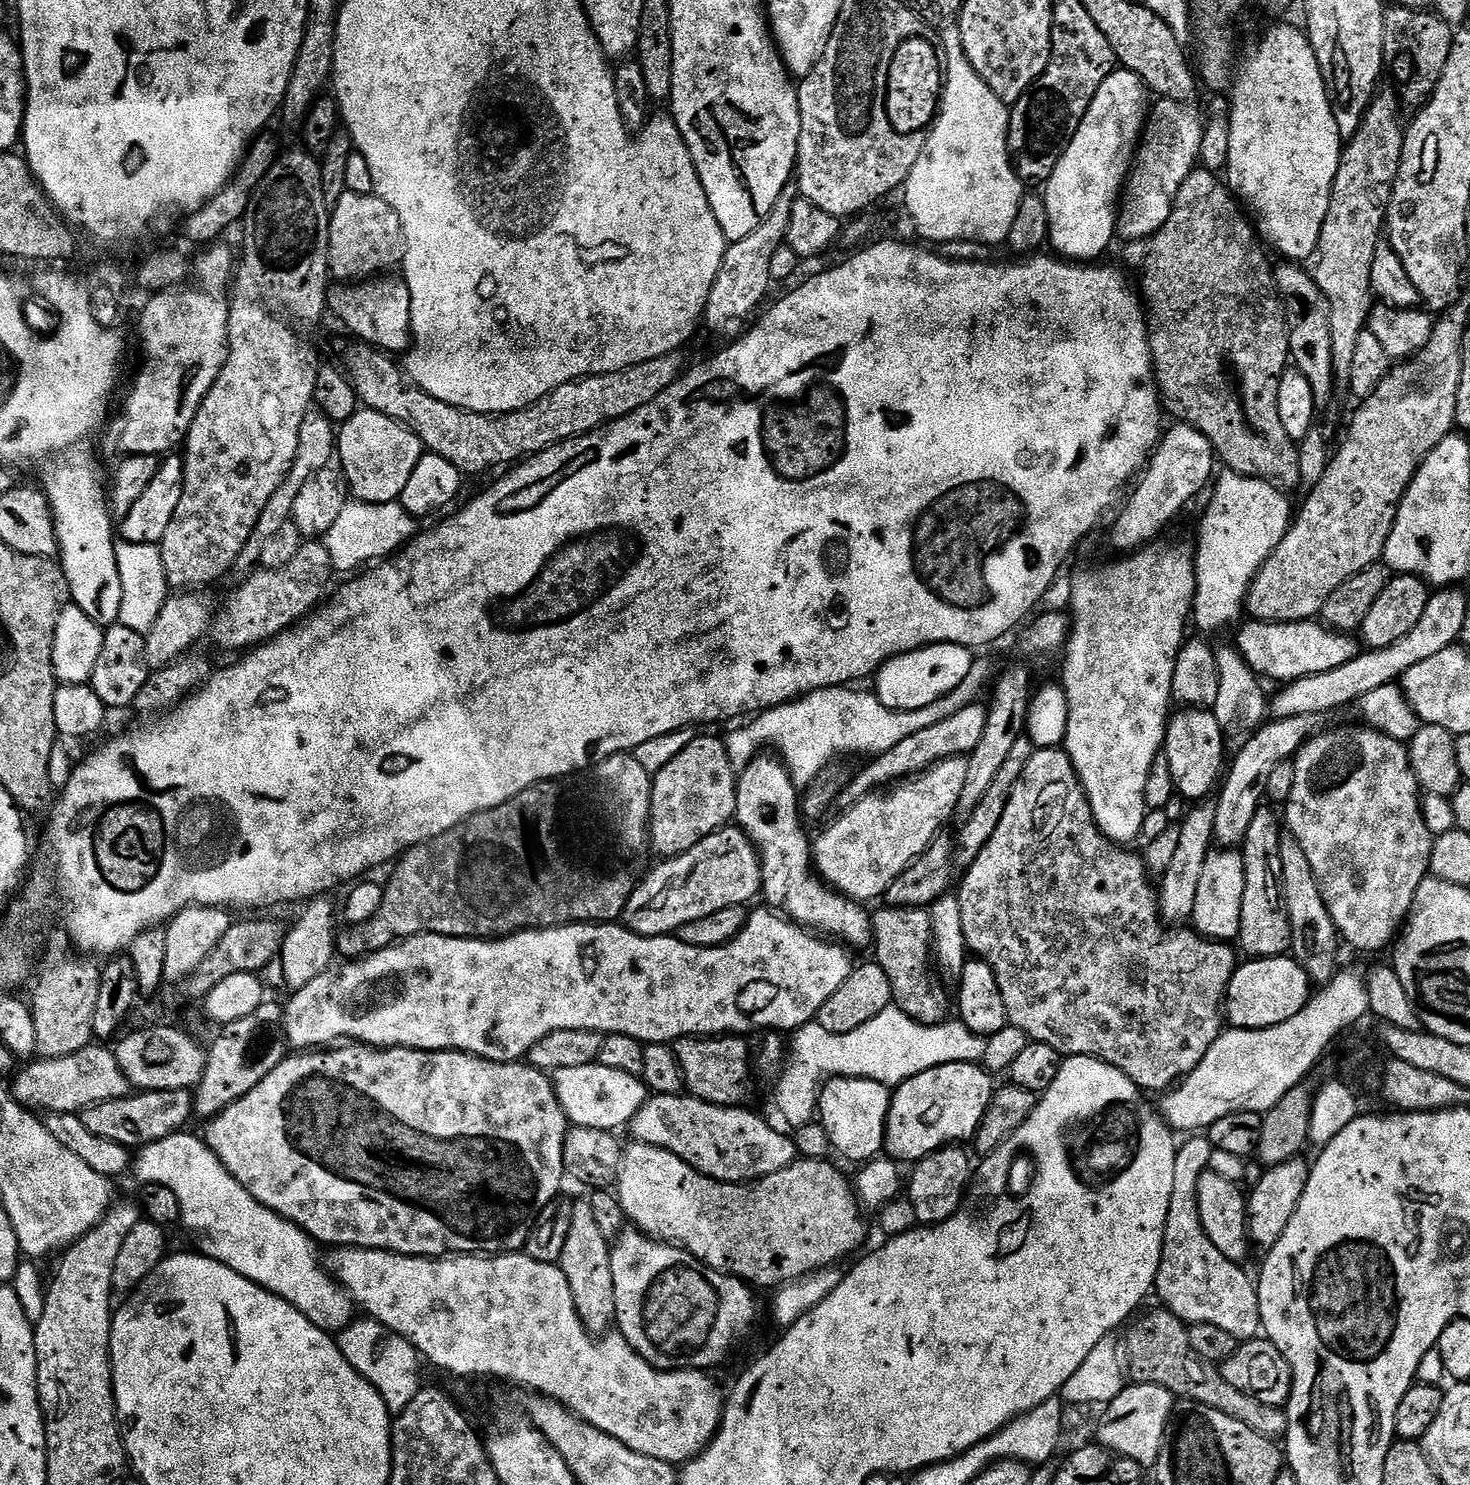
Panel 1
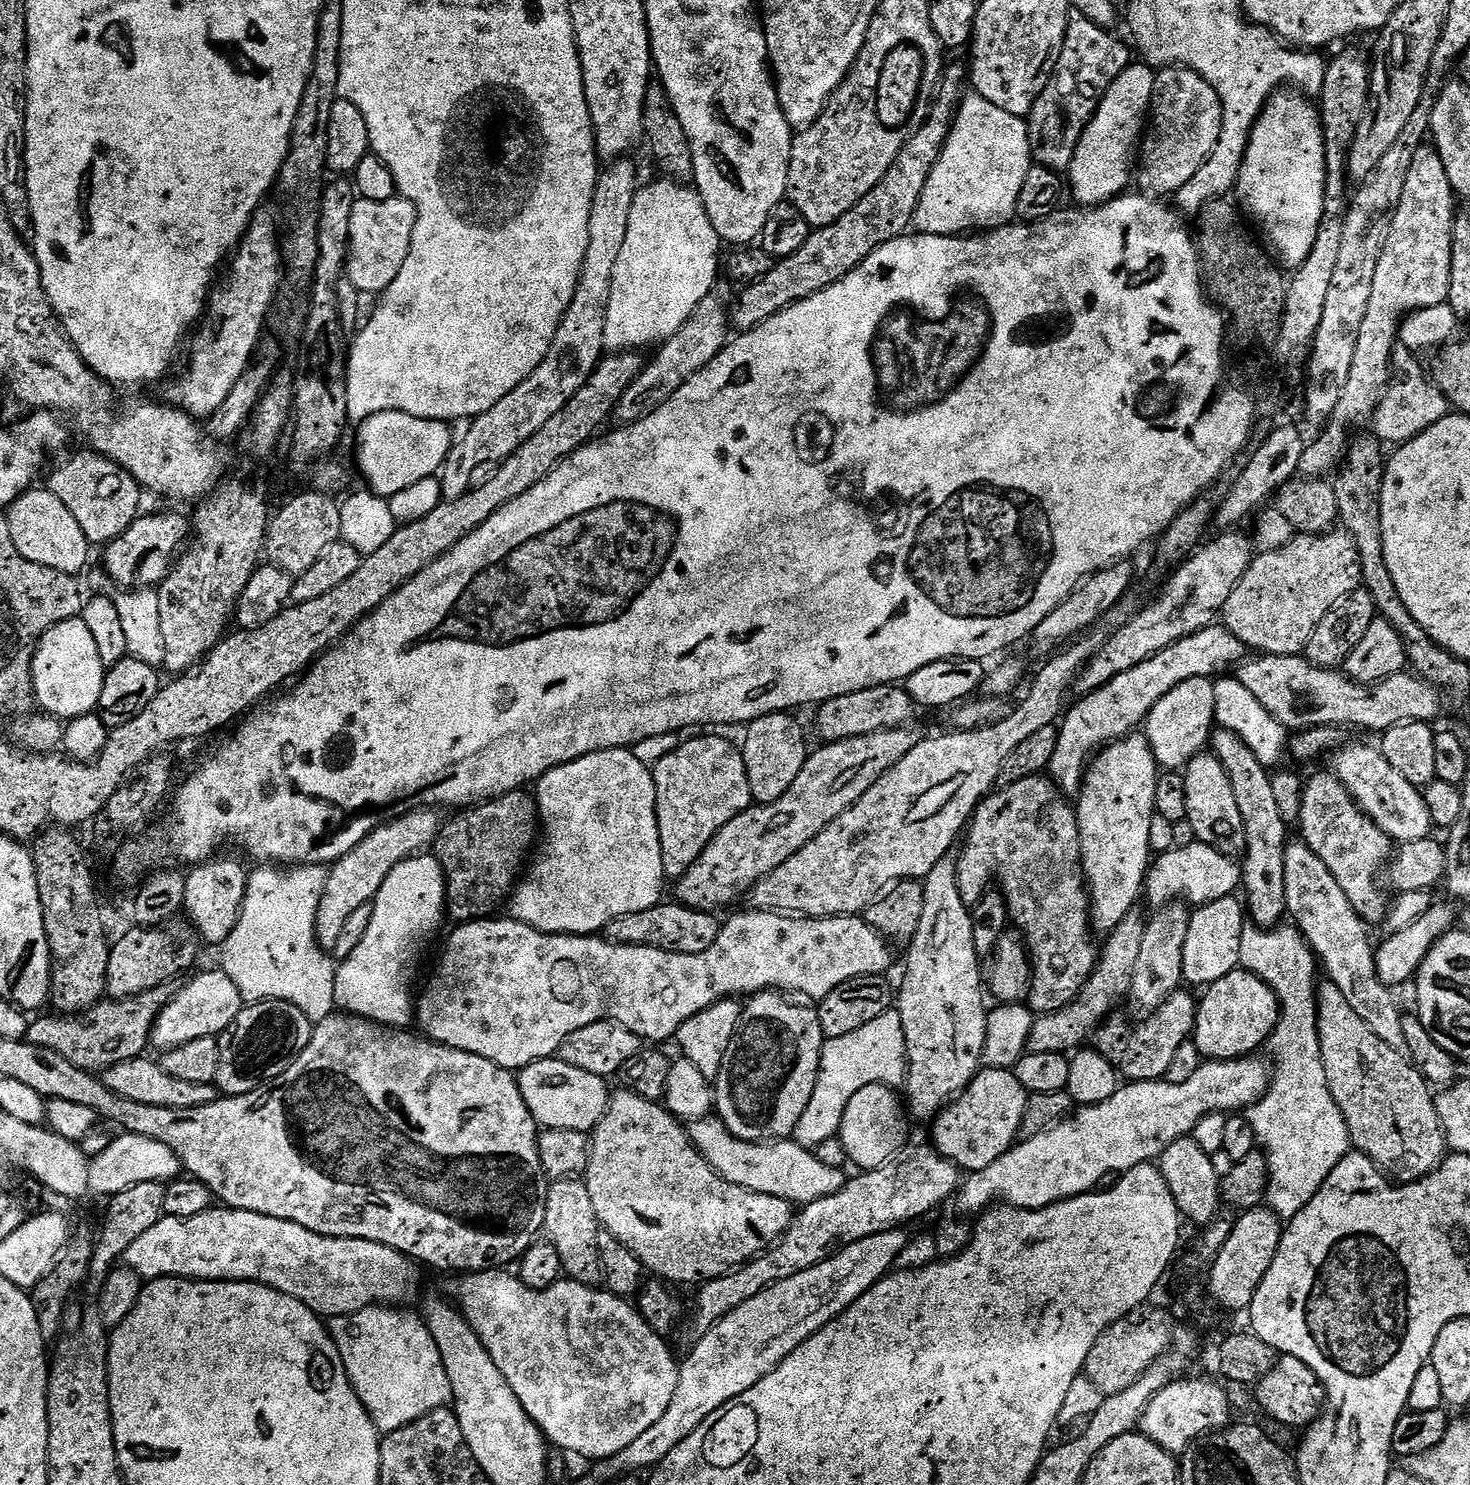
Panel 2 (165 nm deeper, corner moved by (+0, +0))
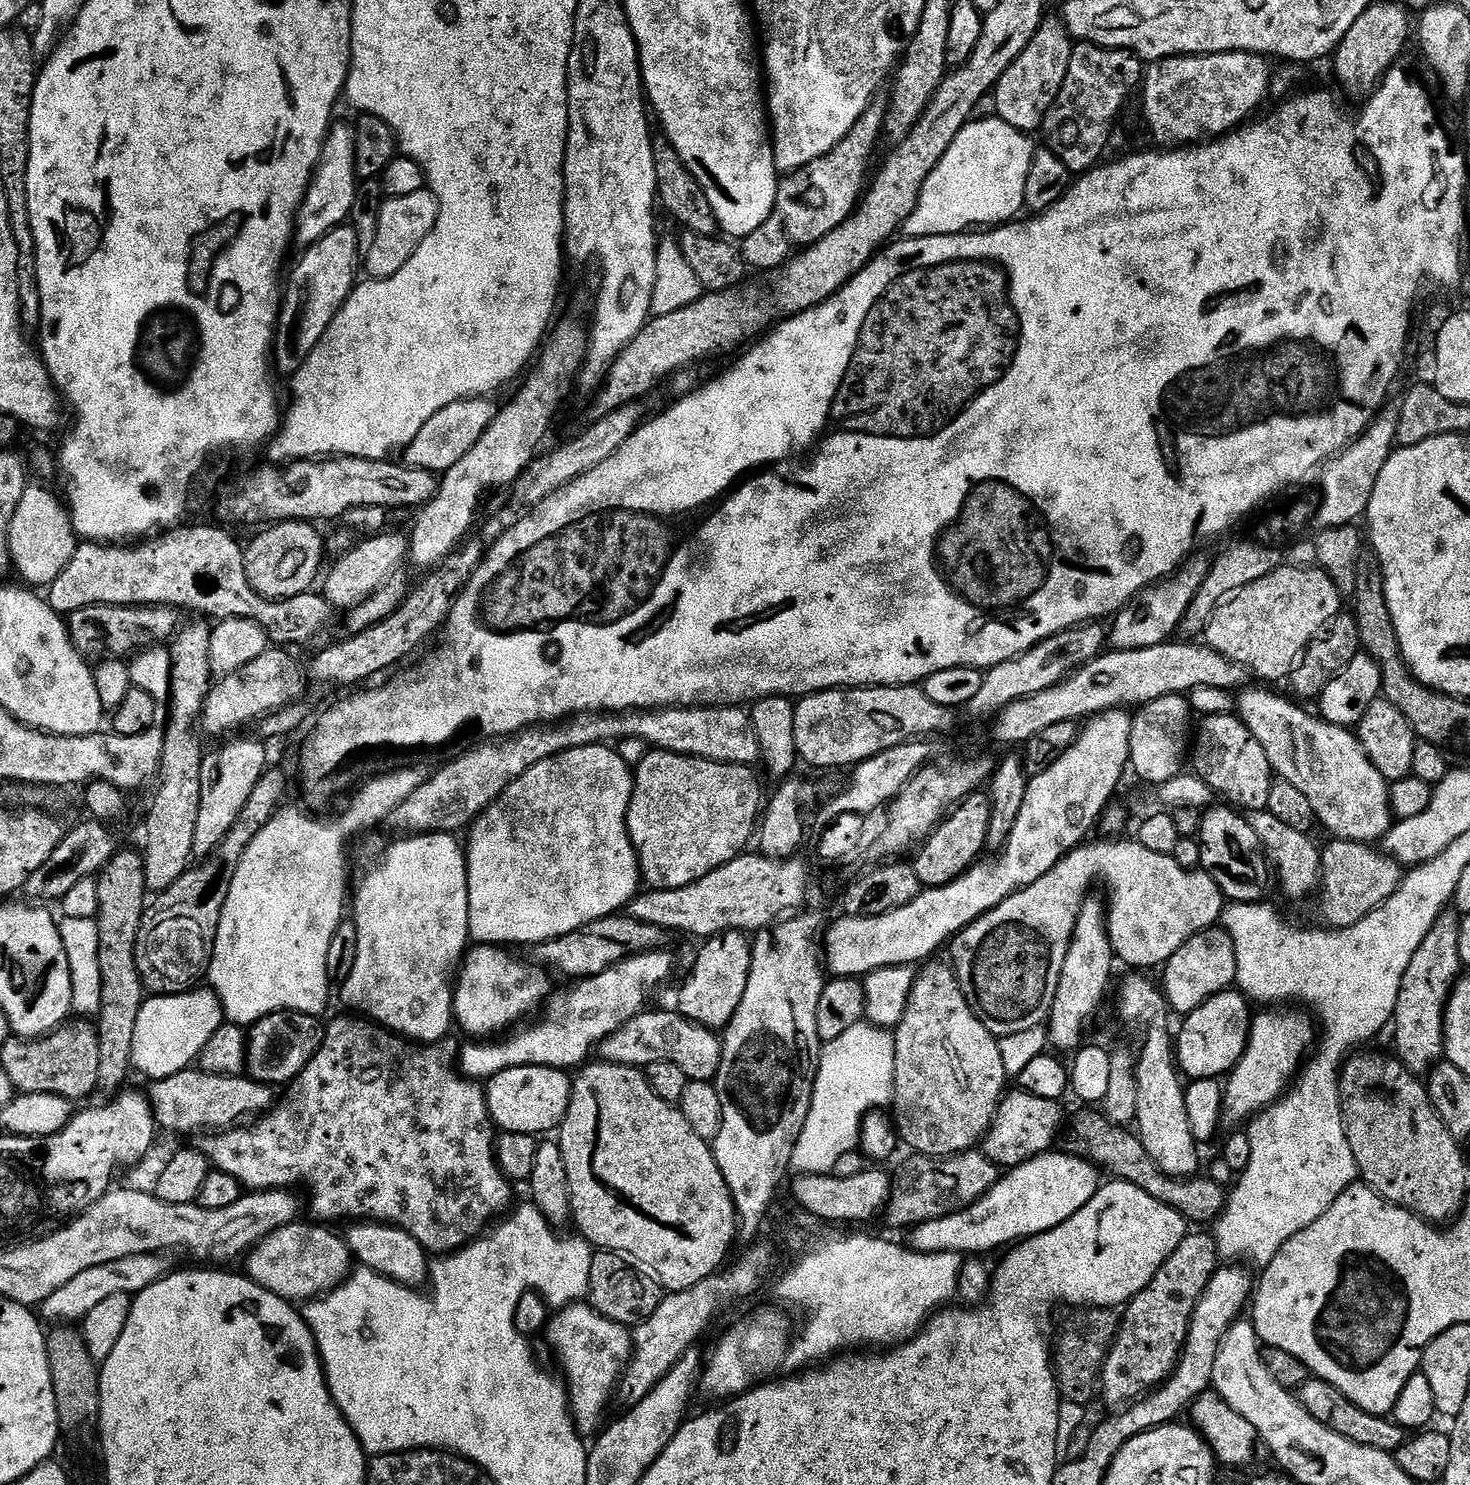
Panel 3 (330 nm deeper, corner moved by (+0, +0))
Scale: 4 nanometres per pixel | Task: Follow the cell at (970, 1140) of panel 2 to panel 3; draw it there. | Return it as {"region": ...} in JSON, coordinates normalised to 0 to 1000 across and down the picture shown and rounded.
{"region":[[[693,734],[686,735],[680,744],[678,746],[678,752],[672,760],[668,768],[668,775],[673,778],[678,786],[681,788],[692,787],[701,782],[704,778],[710,776],[716,775],[718,769],[722,762],[725,751],[722,747],[722,741],[714,739],[706,739],[700,735]]]}

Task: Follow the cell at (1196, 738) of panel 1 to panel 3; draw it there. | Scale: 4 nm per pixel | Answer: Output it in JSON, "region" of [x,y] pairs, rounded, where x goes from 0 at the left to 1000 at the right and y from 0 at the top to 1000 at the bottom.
{"region":[[[830,543],[818,549],[816,557],[816,572],[818,578],[816,585],[829,594],[833,607],[841,609],[853,609],[861,605],[864,593],[864,580],[857,569],[856,562],[849,555],[848,552],[840,543]]]}

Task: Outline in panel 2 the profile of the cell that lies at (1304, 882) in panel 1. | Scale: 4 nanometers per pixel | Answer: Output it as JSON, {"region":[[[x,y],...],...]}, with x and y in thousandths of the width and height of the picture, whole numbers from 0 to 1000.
{"region":[[[905,661],[899,662],[896,665],[895,682],[902,729],[905,731],[905,737],[907,737],[907,742],[910,742],[910,747],[913,747],[916,753],[920,773],[929,777],[942,792],[952,797],[963,797],[968,792],[978,789],[986,775],[985,765],[978,753],[975,733],[963,717],[953,706],[940,702],[940,699],[937,699],[937,696],[935,696],[927,686],[924,686],[923,681],[918,677],[913,667]]]}

